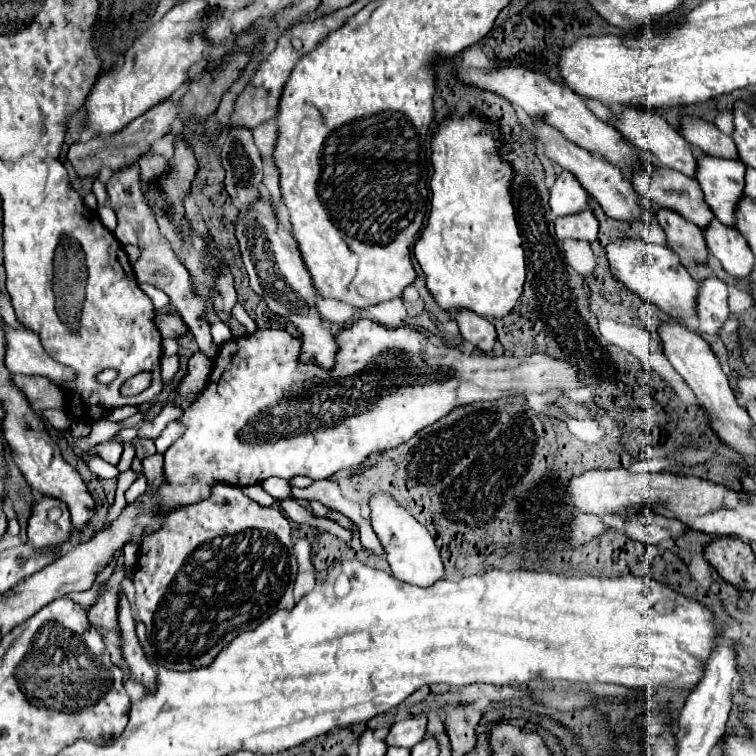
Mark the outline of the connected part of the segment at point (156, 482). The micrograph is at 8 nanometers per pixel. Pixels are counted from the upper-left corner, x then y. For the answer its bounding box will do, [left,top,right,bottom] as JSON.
[143,453,163,487]

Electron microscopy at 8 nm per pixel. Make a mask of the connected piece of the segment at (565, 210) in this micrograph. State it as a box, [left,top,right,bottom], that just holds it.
[551,171,587,217]

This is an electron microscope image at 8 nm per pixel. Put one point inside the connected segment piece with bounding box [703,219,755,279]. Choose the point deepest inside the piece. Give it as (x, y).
(726, 243)

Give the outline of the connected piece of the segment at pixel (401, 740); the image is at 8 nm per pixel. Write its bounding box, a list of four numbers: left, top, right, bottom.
[385,715,427,749]

